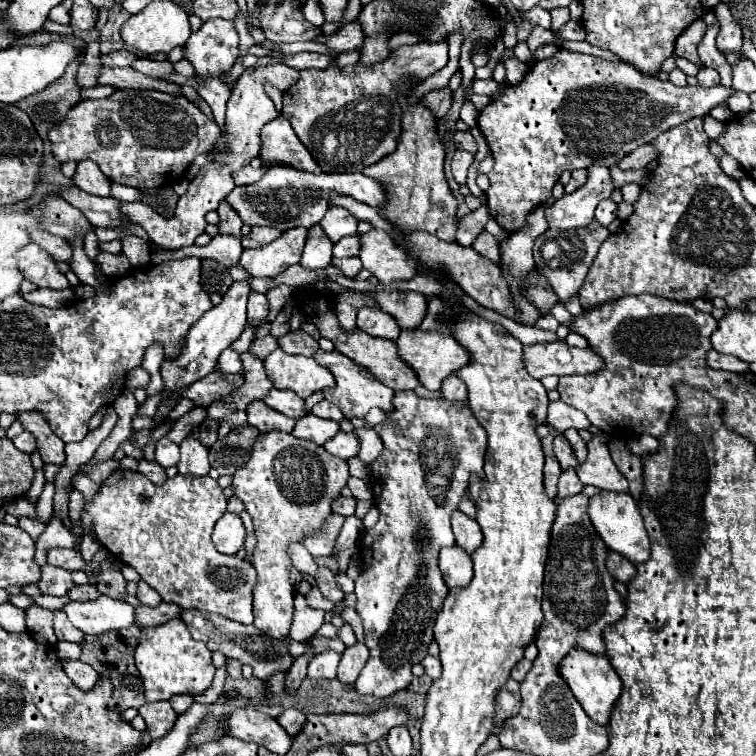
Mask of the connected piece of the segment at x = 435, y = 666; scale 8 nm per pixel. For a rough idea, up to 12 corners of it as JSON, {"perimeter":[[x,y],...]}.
{"perimeter":[[426,655],[422,667],[430,679],[442,673],[440,659]]}

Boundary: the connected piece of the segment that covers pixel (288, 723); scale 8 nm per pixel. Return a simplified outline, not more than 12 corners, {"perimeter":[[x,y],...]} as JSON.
{"perimeter":[[286,709],[278,723],[288,735],[298,735],[306,715],[298,709]]}

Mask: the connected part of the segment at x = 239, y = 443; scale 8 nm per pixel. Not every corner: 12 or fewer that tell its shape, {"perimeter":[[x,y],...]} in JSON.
{"perimeter":[[232,429],[210,447],[210,465],[220,475],[250,459],[260,431]]}

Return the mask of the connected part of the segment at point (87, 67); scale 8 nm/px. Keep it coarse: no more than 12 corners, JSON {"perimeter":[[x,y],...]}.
{"perimeter":[[100,40],[91,41],[76,80],[81,88],[97,85],[102,67]]}

